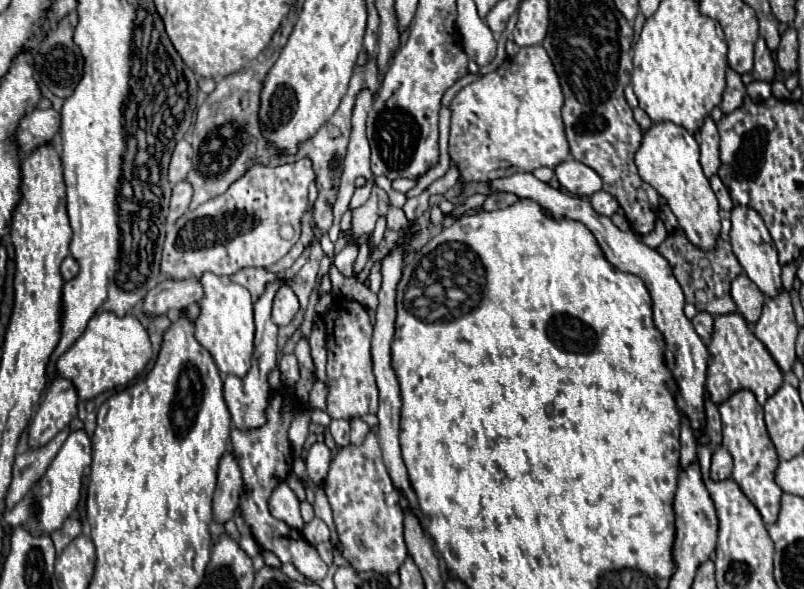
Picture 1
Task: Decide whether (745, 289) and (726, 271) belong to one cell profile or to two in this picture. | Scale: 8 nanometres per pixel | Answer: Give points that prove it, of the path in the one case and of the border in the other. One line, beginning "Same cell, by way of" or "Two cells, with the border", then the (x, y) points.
Two cells, with the border (738, 312), (737, 305), (735, 304), (735, 302), (733, 302), (730, 289), (733, 280), (735, 280), (737, 276), (740, 276), (742, 273), (744, 273)

